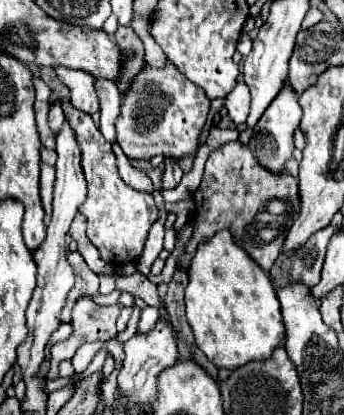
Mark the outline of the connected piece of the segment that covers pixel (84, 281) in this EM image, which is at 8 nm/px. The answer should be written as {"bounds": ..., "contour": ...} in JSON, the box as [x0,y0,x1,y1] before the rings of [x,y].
{"bounds":[61,252,99,322],"contour":[[[69,252],[69,254],[67,254],[67,260],[69,260],[69,264],[71,264],[73,270],[75,270],[77,282],[75,282],[73,290],[69,292],[67,304],[65,304],[63,312],[61,312],[61,320],[63,320],[63,322],[71,322],[71,310],[73,310],[73,306],[75,306],[75,300],[77,300],[77,298],[81,298],[81,296],[93,296],[93,294],[97,294],[97,290],[99,290],[99,278],[97,278],[97,274],[85,264],[85,260],[81,258],[79,252]]]}

